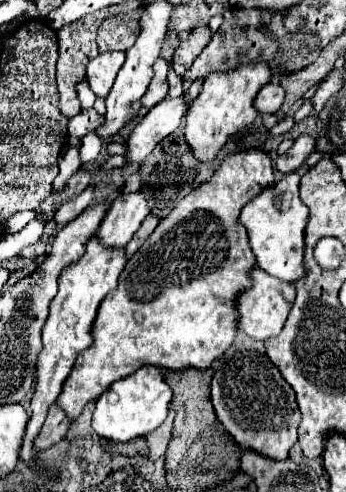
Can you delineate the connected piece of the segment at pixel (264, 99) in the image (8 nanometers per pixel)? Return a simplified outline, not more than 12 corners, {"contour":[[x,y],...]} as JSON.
{"contour":[[270,82],[254,98],[260,114],[282,106],[284,88]]}

